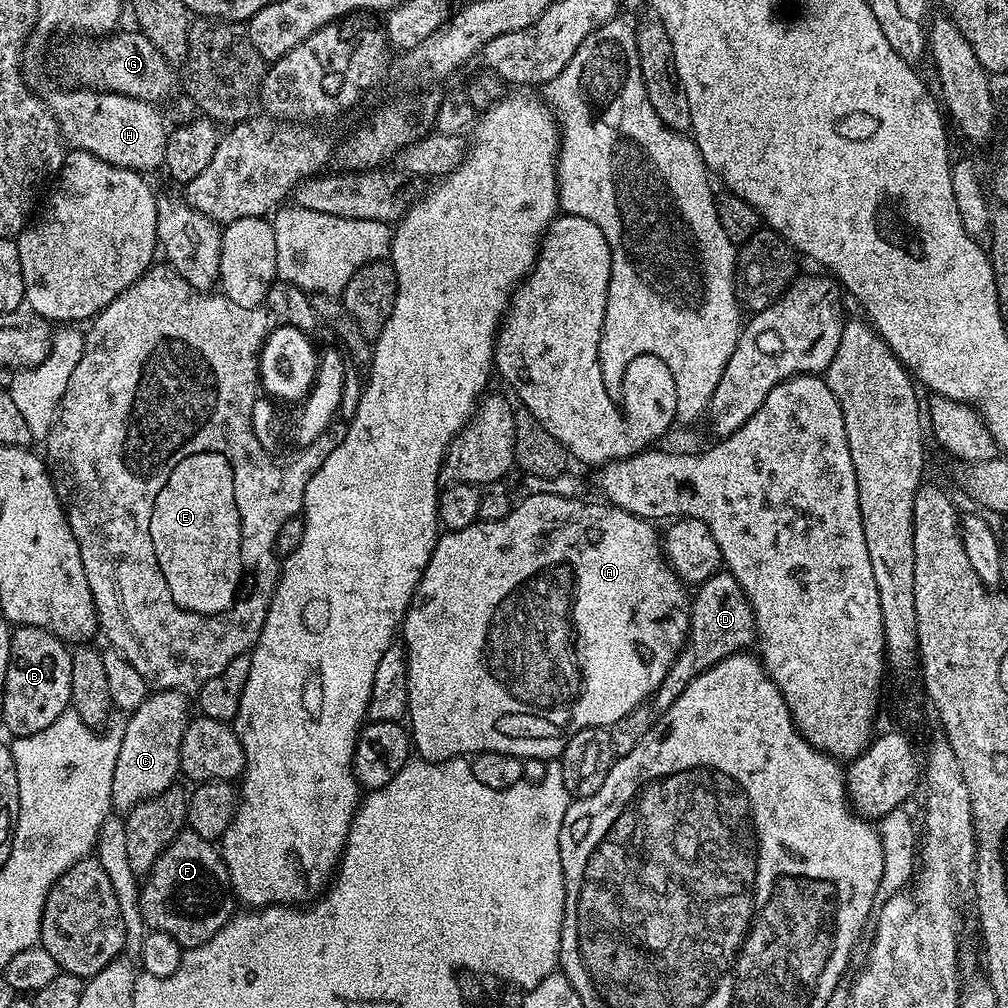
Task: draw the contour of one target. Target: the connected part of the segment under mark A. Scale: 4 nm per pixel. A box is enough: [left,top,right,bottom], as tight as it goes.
[402,491,690,764]

